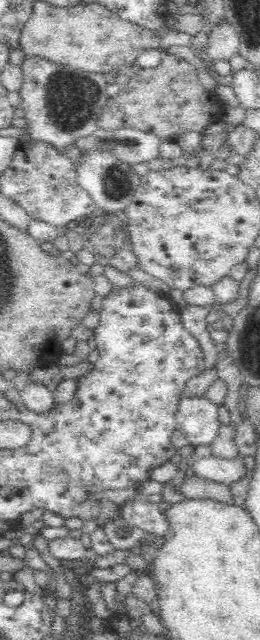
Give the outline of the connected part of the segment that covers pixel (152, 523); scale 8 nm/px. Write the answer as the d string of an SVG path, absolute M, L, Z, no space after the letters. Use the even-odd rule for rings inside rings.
M141 497L125 502L125 505L122 508L122 517L127 525L143 530L148 533L149 538L162 538L166 534L167 523L156 503Z

